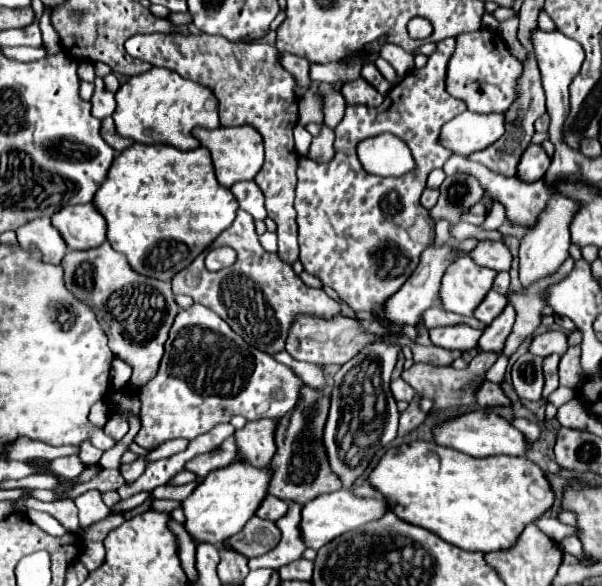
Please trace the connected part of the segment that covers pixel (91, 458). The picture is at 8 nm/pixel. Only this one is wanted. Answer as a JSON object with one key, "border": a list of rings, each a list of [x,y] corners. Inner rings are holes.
{"border":[[[83,441],[81,445],[79,445],[79,459],[85,463],[85,465],[95,465],[99,459],[101,459],[101,455],[103,455],[103,451],[99,451],[97,447],[93,447],[89,441]]]}

